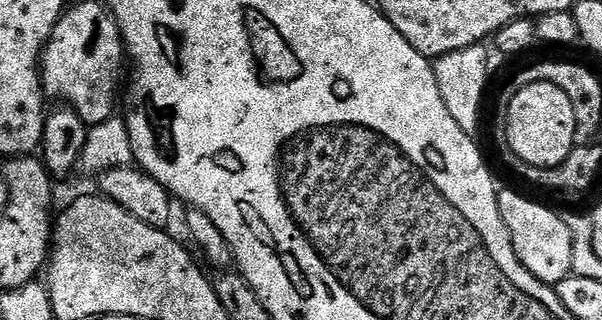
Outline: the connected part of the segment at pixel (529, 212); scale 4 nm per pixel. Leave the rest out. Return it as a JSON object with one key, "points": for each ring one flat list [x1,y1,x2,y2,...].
{"points":[[516,191,499,192,502,221,510,233,514,253,524,268,538,281,555,285,572,274,570,261,570,229,566,229,563,218,548,207,519,195]]}

